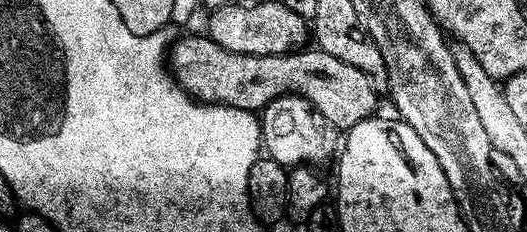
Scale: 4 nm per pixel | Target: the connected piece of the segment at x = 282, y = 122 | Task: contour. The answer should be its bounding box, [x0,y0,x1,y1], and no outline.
[259,95,341,167]

